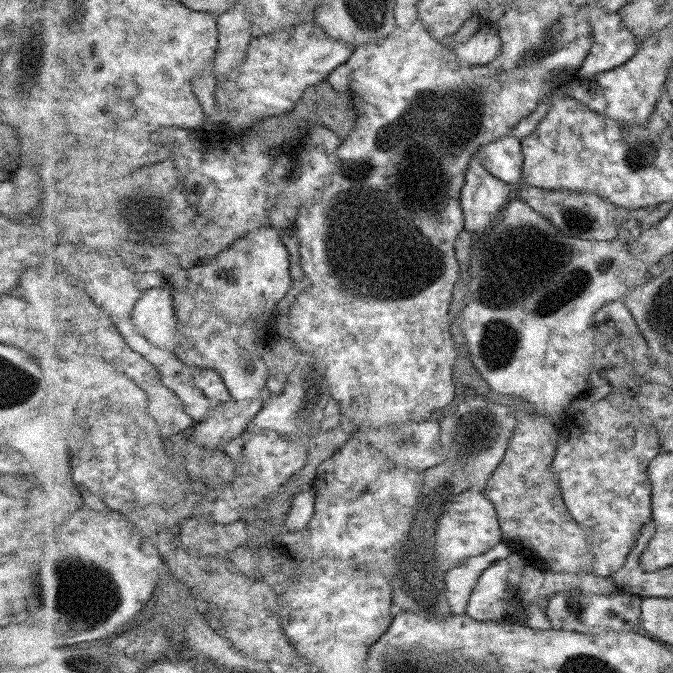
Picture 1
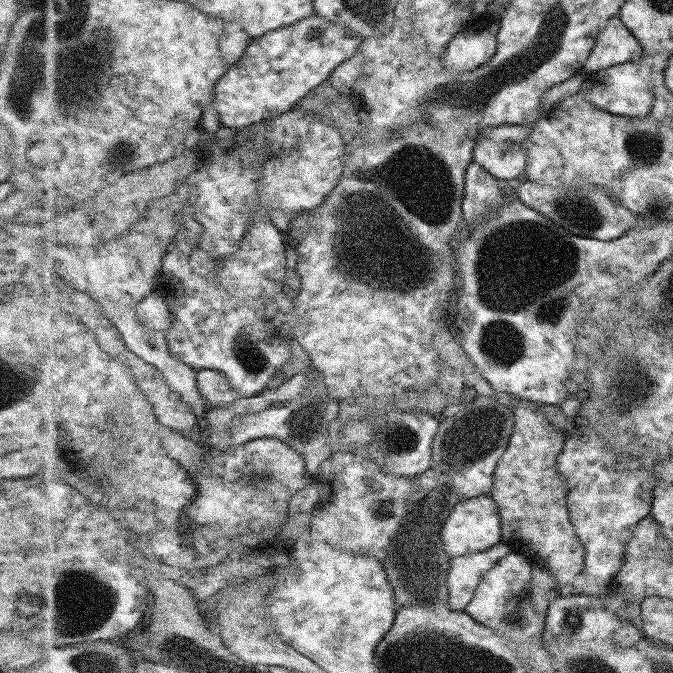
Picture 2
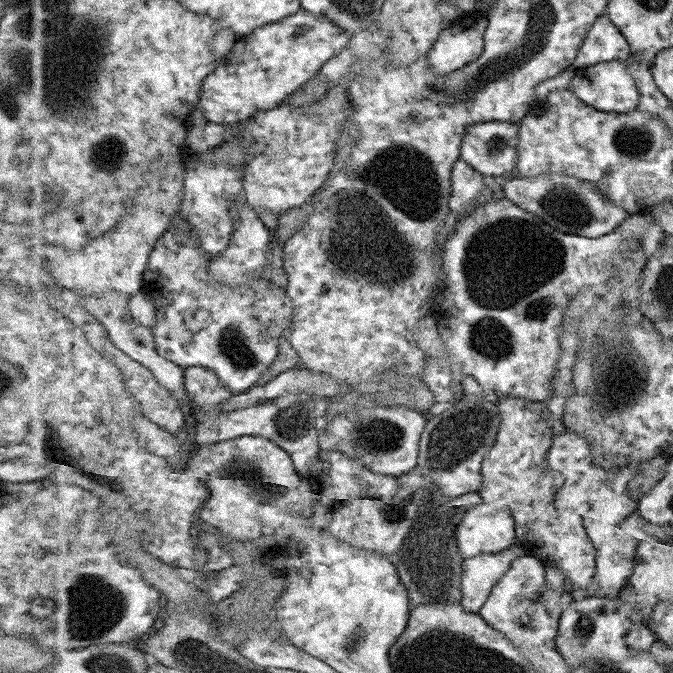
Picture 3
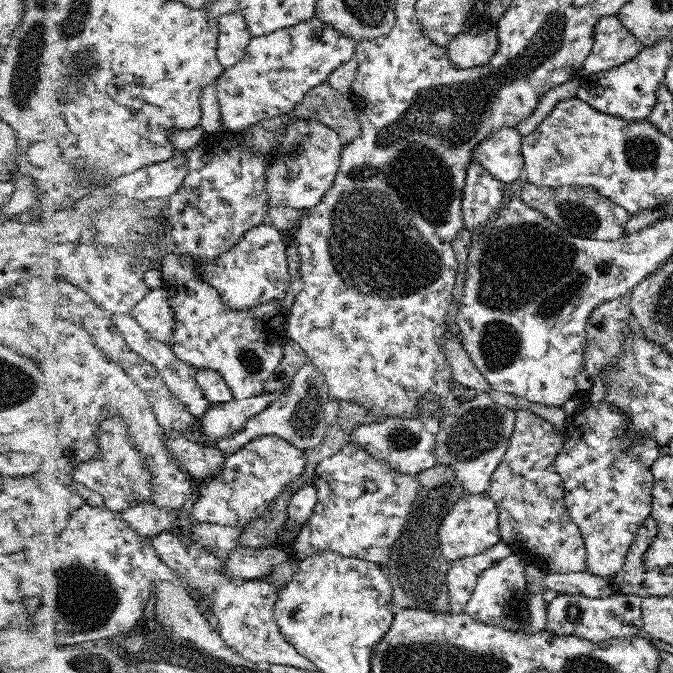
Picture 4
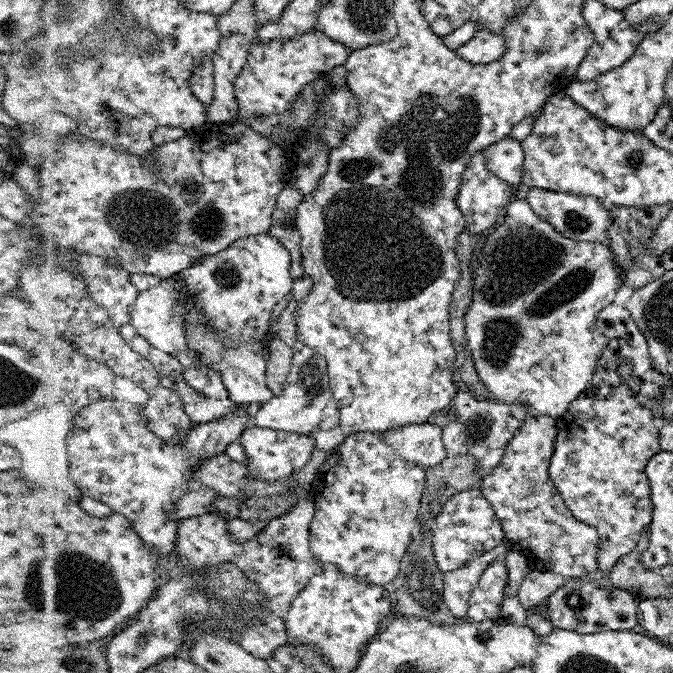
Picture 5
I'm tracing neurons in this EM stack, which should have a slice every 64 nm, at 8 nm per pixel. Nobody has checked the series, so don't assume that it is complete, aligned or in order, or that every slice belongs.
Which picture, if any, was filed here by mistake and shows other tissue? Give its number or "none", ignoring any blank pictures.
none

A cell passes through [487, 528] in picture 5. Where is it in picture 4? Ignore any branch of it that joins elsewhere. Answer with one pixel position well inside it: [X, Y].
[470, 529]

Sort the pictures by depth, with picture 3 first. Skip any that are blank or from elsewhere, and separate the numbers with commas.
3, 2, 4, 1, 5

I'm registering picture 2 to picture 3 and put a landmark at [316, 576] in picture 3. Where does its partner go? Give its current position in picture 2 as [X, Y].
[303, 573]

